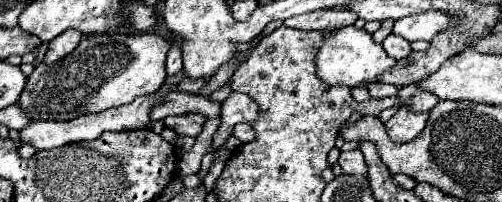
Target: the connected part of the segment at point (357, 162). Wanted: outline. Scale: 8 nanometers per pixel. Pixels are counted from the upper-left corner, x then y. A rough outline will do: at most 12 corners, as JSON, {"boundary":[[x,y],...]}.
{"boundary":[[343,151],[339,165],[345,175],[367,175],[361,151]]}

